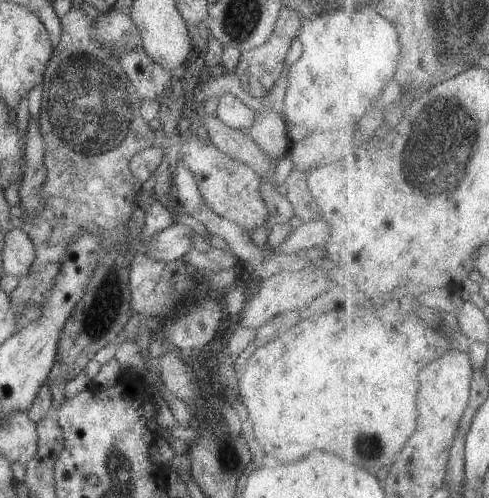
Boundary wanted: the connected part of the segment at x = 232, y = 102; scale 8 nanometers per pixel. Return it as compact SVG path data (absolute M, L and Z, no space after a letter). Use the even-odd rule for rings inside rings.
M230 93L219 94L215 115L229 128L247 132L254 121L255 110L251 110Z

